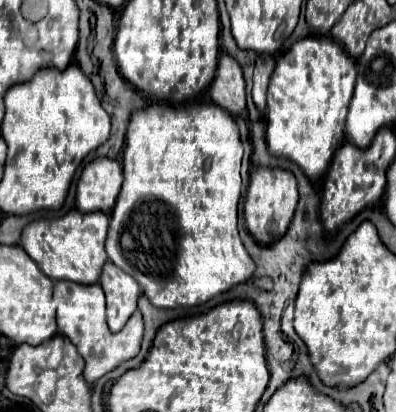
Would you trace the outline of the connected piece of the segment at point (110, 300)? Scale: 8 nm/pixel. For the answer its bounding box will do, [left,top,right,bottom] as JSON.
[100,264,140,332]

